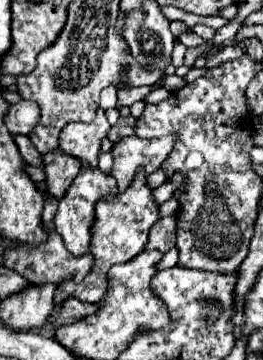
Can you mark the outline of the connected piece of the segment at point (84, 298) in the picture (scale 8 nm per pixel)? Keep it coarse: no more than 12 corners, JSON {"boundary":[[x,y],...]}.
{"boundary":[[144,170],[122,194],[96,202],[94,266],[82,282],[56,286],[68,298],[106,298],[110,266],[128,262],[158,220]]}

